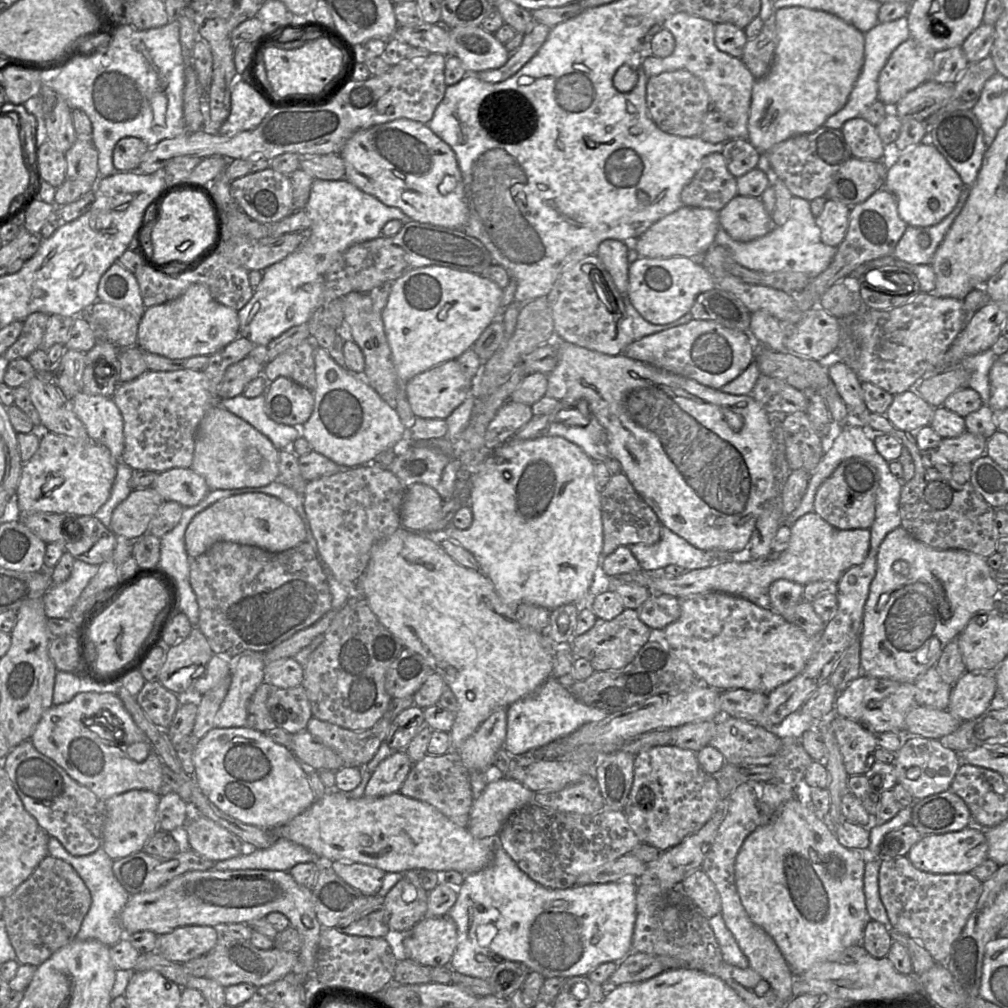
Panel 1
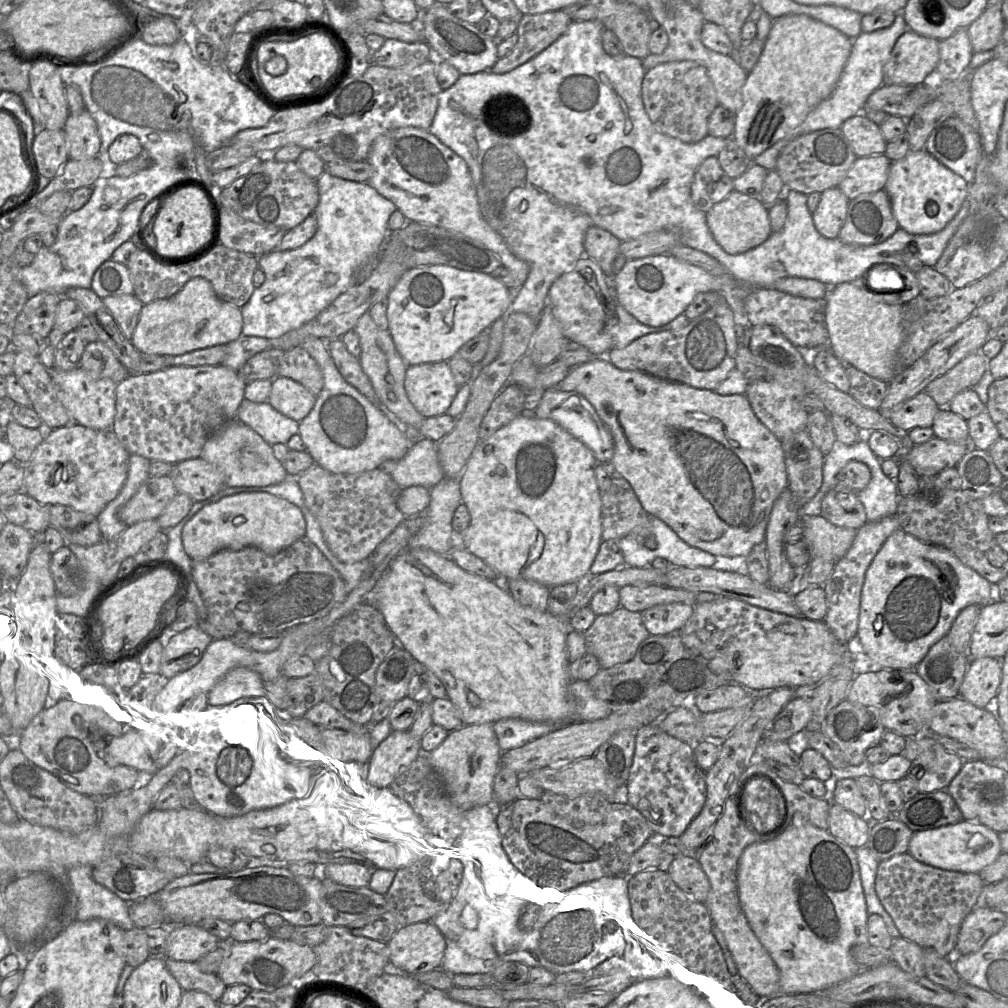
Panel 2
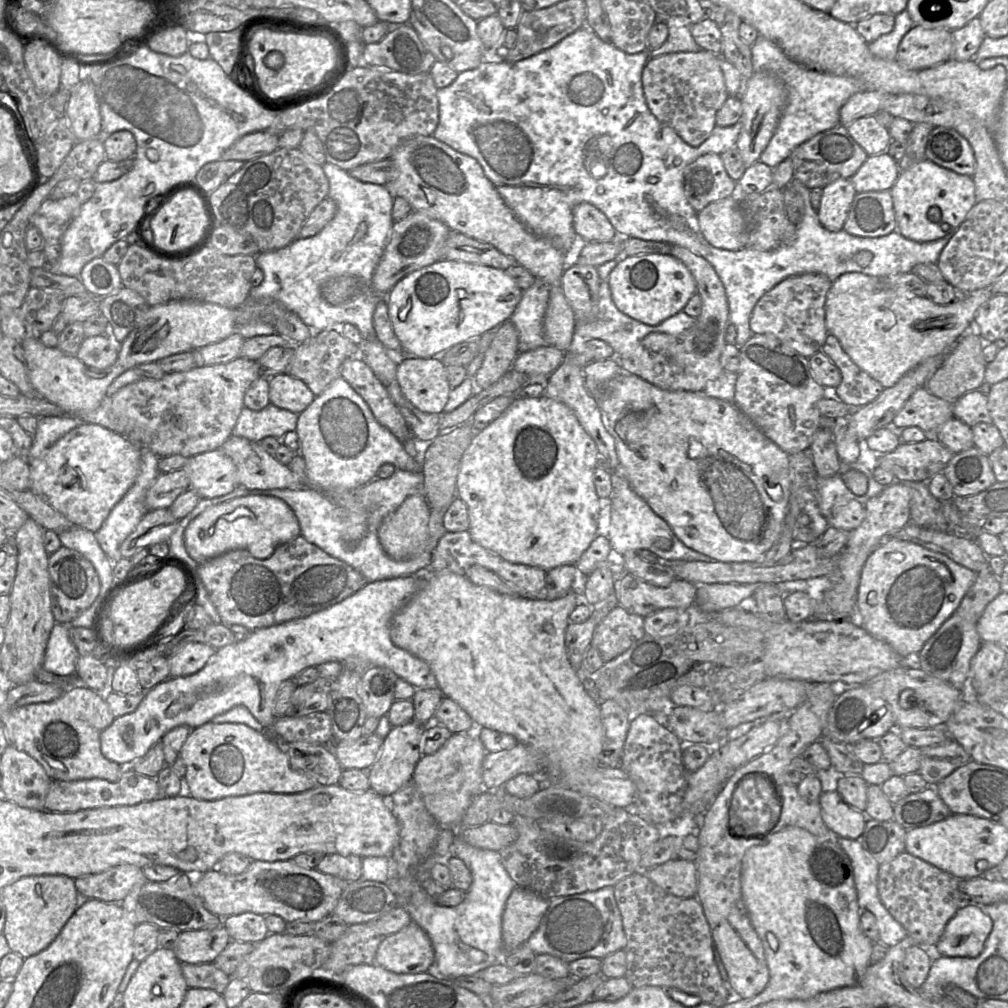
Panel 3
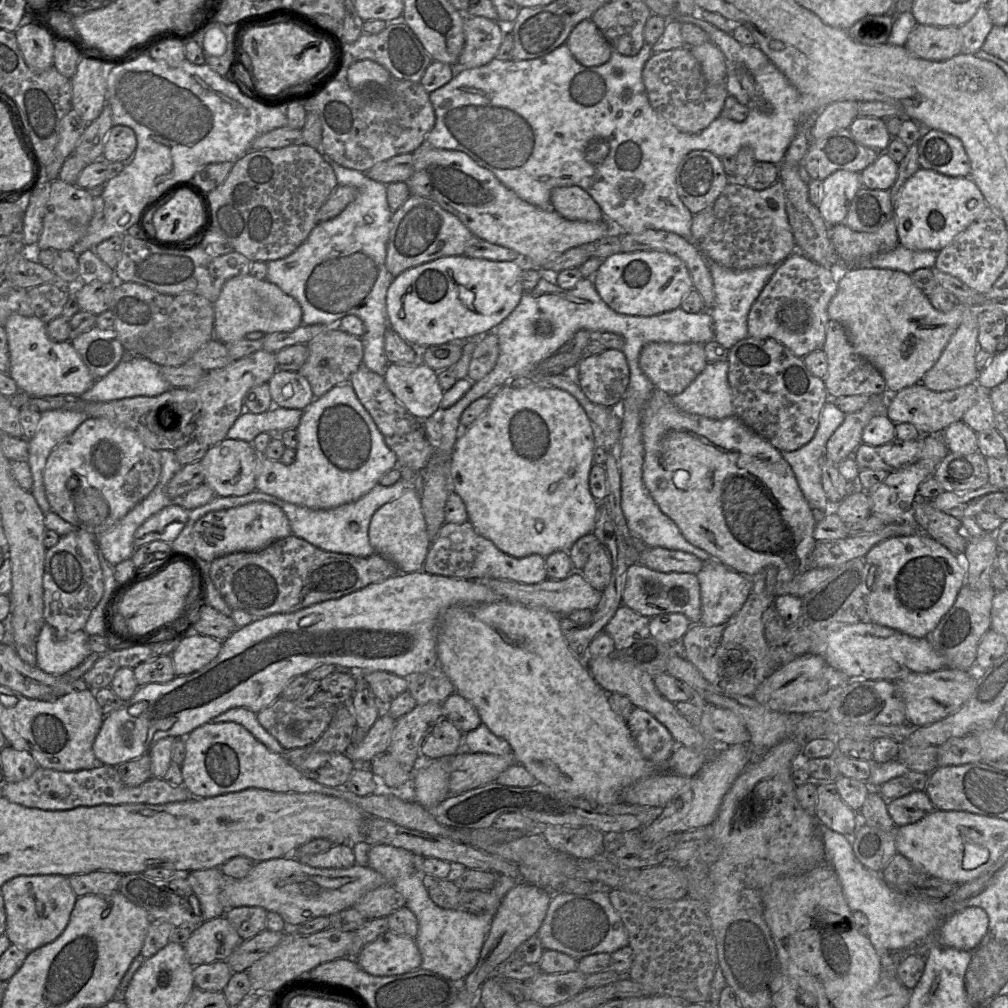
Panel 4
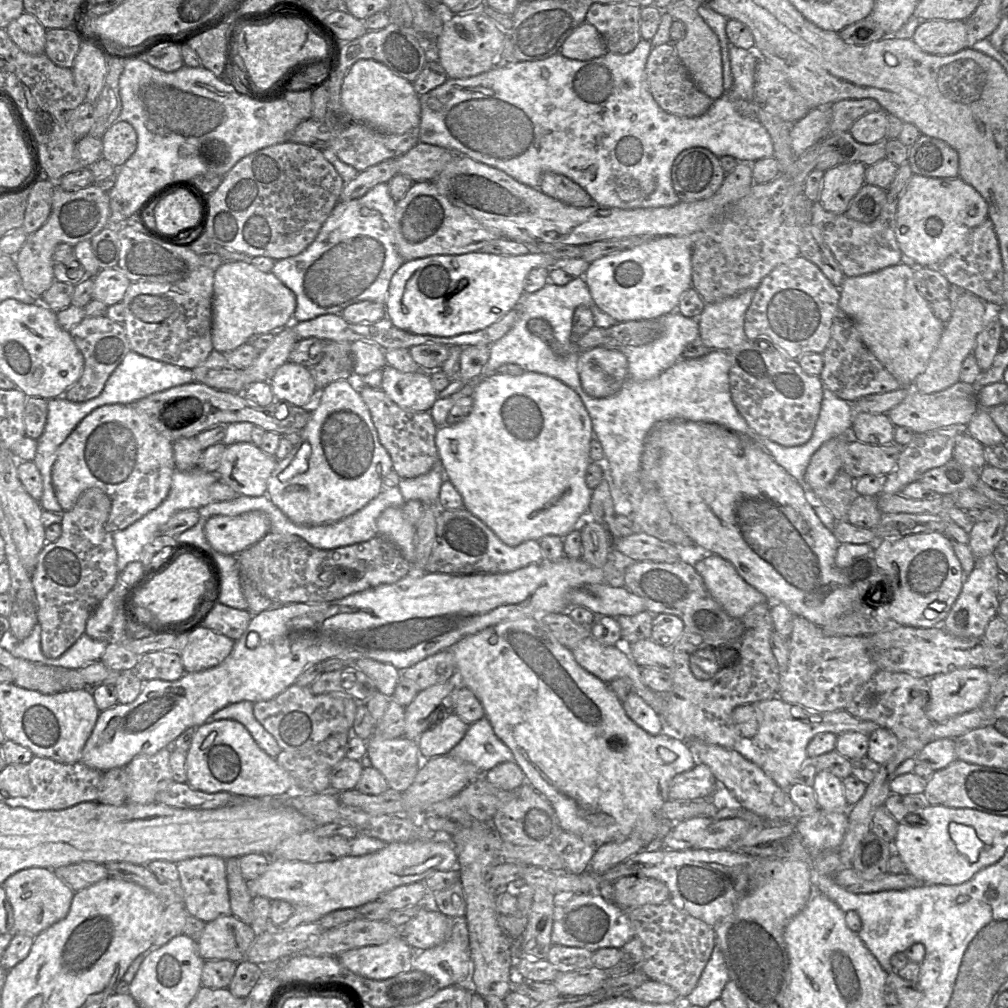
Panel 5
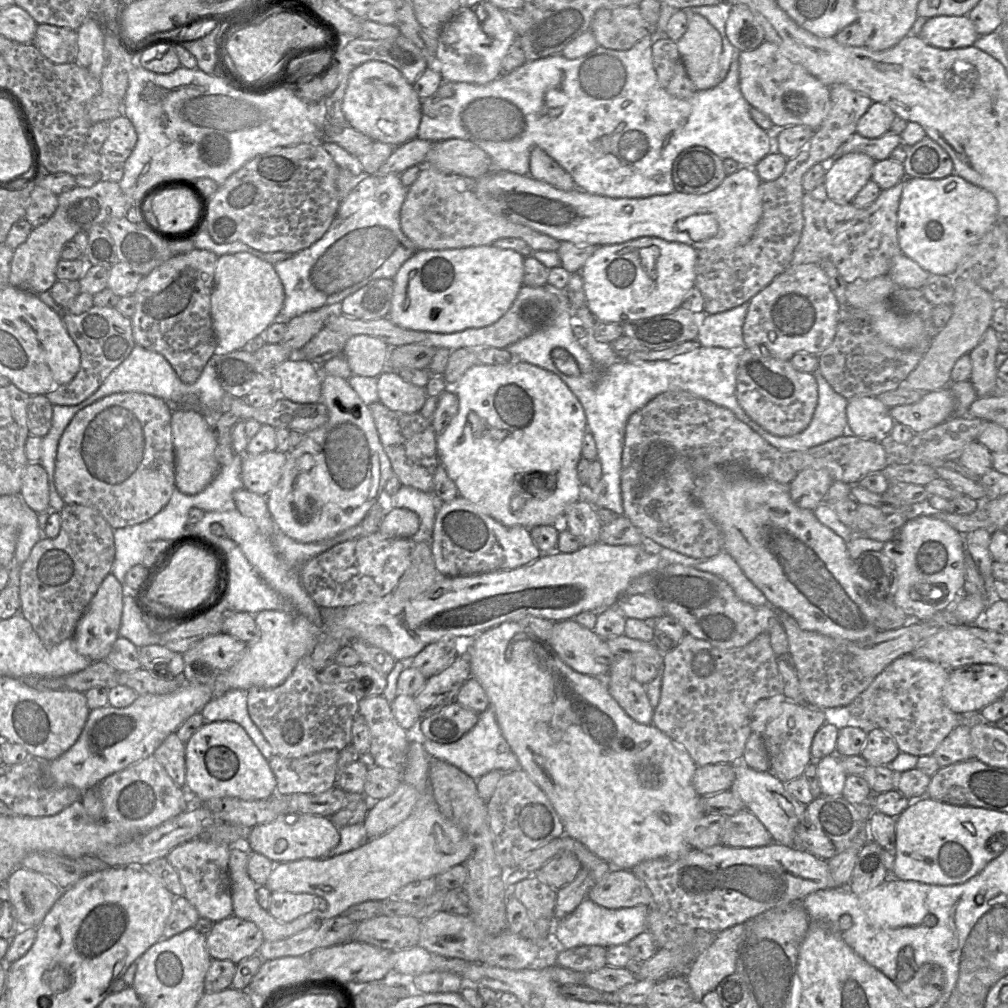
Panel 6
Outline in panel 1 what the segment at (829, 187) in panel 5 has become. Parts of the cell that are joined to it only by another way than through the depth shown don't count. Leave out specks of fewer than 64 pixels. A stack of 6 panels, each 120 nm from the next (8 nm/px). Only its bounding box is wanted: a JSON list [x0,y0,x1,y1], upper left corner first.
[816,199,850,247]

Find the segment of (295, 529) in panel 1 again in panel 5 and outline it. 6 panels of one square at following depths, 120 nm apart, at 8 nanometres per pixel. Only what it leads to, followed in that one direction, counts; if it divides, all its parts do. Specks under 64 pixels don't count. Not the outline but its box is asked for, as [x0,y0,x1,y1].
[204,511,270,555]

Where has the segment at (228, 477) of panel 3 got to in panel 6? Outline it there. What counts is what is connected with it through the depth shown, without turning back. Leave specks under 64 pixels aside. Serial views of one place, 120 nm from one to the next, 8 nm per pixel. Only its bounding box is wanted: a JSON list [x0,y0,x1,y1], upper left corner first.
[241,450,287,497]

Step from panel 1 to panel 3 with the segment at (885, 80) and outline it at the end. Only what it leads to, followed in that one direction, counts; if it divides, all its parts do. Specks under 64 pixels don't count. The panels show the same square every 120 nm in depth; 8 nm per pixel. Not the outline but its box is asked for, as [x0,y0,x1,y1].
[895,25,951,70]

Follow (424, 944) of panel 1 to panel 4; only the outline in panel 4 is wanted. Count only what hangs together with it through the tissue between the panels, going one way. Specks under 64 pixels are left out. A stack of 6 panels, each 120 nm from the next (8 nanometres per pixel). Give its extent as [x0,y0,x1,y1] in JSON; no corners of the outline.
[354,931,422,976]

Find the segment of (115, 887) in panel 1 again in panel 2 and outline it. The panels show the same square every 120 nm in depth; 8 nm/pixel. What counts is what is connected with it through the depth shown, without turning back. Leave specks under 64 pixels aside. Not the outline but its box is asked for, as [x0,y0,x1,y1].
[67,865,135,931]

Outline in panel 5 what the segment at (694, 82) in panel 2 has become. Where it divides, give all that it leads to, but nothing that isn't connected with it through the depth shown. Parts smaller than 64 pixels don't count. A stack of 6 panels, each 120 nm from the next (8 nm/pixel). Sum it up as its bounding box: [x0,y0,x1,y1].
[646,42,714,118]

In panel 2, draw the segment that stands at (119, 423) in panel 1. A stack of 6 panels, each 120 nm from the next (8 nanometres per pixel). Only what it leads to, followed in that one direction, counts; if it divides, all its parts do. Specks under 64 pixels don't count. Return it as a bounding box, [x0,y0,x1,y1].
[50,367,117,430]

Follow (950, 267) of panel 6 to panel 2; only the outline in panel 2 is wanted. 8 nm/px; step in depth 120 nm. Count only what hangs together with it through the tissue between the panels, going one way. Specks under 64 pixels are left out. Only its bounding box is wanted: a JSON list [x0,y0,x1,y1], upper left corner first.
[884,149,969,235]

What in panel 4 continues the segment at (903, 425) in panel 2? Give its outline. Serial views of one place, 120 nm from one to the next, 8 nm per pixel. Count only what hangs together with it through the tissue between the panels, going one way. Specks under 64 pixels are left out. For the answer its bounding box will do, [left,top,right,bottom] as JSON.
[887,382,978,435]

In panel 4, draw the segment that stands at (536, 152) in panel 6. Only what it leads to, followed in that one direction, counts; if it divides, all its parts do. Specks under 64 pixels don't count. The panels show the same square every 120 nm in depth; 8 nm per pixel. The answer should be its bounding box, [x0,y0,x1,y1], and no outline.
[551,186,605,222]

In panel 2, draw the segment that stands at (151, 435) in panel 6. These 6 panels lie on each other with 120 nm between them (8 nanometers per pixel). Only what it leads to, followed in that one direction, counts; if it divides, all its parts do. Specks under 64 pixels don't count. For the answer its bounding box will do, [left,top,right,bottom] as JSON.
[23,422,130,517]

